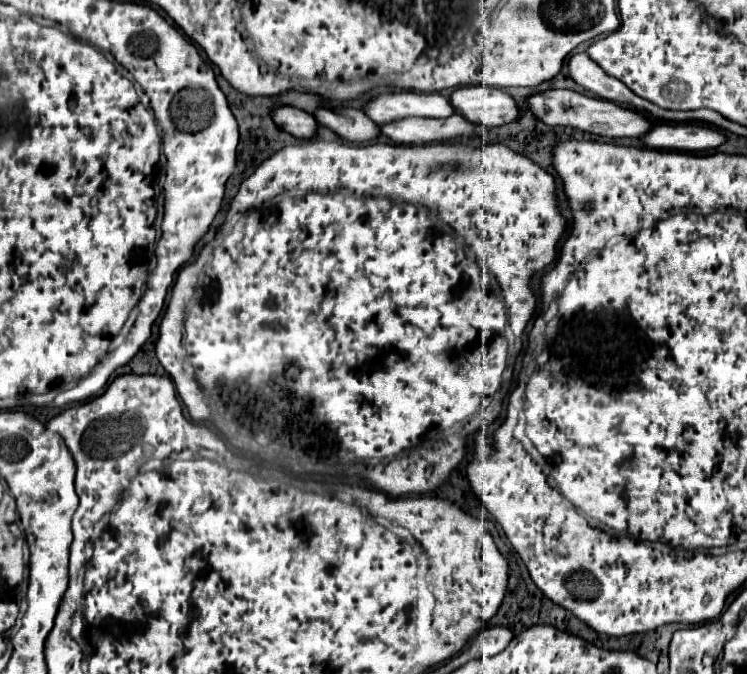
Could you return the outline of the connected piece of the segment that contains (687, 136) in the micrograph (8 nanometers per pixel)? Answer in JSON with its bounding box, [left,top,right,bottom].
[641,124,723,152]

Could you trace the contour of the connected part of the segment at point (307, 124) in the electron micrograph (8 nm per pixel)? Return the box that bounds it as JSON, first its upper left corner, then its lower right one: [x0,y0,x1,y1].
[271,106,317,138]

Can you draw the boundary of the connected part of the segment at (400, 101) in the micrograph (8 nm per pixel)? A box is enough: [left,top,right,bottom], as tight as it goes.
[363,92,455,124]

